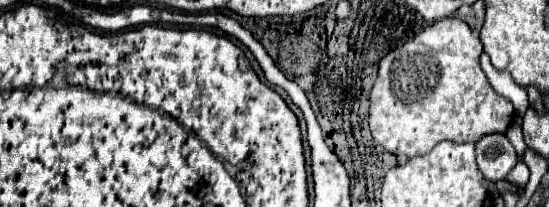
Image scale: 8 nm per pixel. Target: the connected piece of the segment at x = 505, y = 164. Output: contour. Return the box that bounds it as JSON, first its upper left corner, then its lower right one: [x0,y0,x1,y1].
[477,135,517,181]

